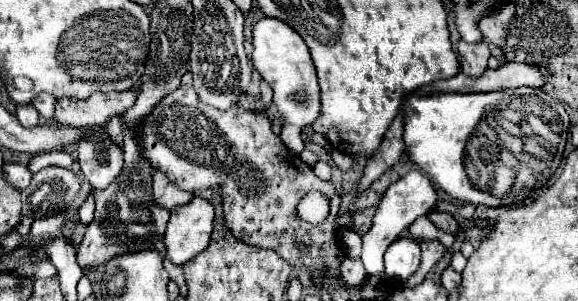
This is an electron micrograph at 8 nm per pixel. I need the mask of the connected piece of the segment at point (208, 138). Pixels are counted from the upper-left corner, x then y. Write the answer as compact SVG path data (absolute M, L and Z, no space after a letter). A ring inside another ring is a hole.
M186 73L182 77L180 89L166 95L152 109L150 119L142 125L142 135L138 135L138 139L142 139L142 147L146 147L146 155L150 155L150 163L154 163L154 169L164 171L166 177L176 187L184 191L192 191L192 193L206 191L214 185L220 187L226 227L238 241L244 241L248 245L256 245L262 249L272 249L290 265L306 267L314 279L326 277L326 275L340 279L340 265L346 259L346 251L336 233L336 215L340 211L340 195L330 181L318 179L312 173L312 167L306 165L294 151L290 151L282 143L282 139L272 133L268 125L270 125L270 119L266 117L262 109L244 109L240 105L234 105L226 111L220 111L216 107L202 103L194 91L192 75ZM312 189L318 189L330 197L330 215L320 225L306 223L296 215L298 201ZM298 243L306 245L306 255L298 251Z

